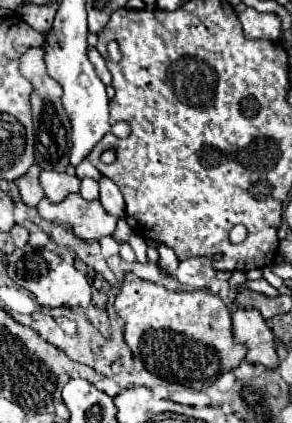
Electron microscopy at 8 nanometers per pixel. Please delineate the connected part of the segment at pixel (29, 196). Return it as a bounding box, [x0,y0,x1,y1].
[16,164,42,206]

